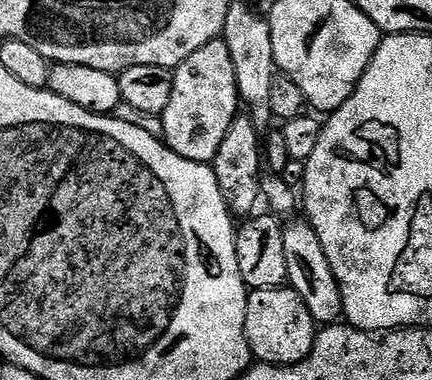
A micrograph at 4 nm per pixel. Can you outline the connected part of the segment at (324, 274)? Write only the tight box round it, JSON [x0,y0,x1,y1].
[283,220,343,326]

